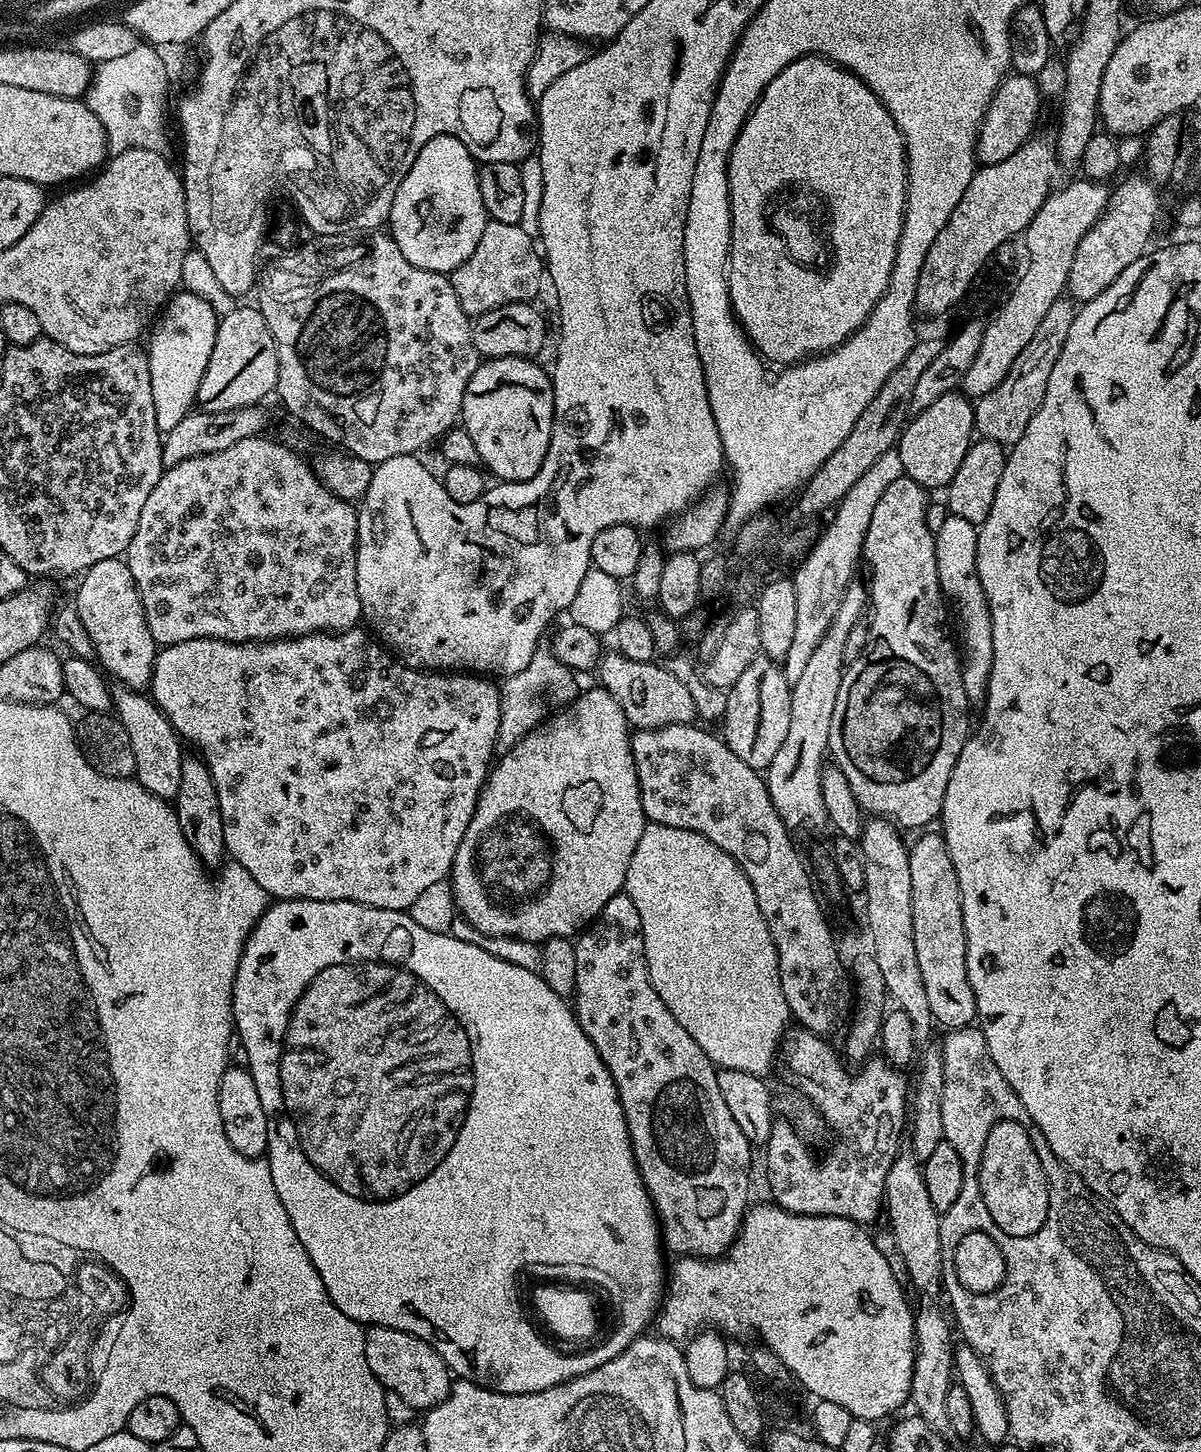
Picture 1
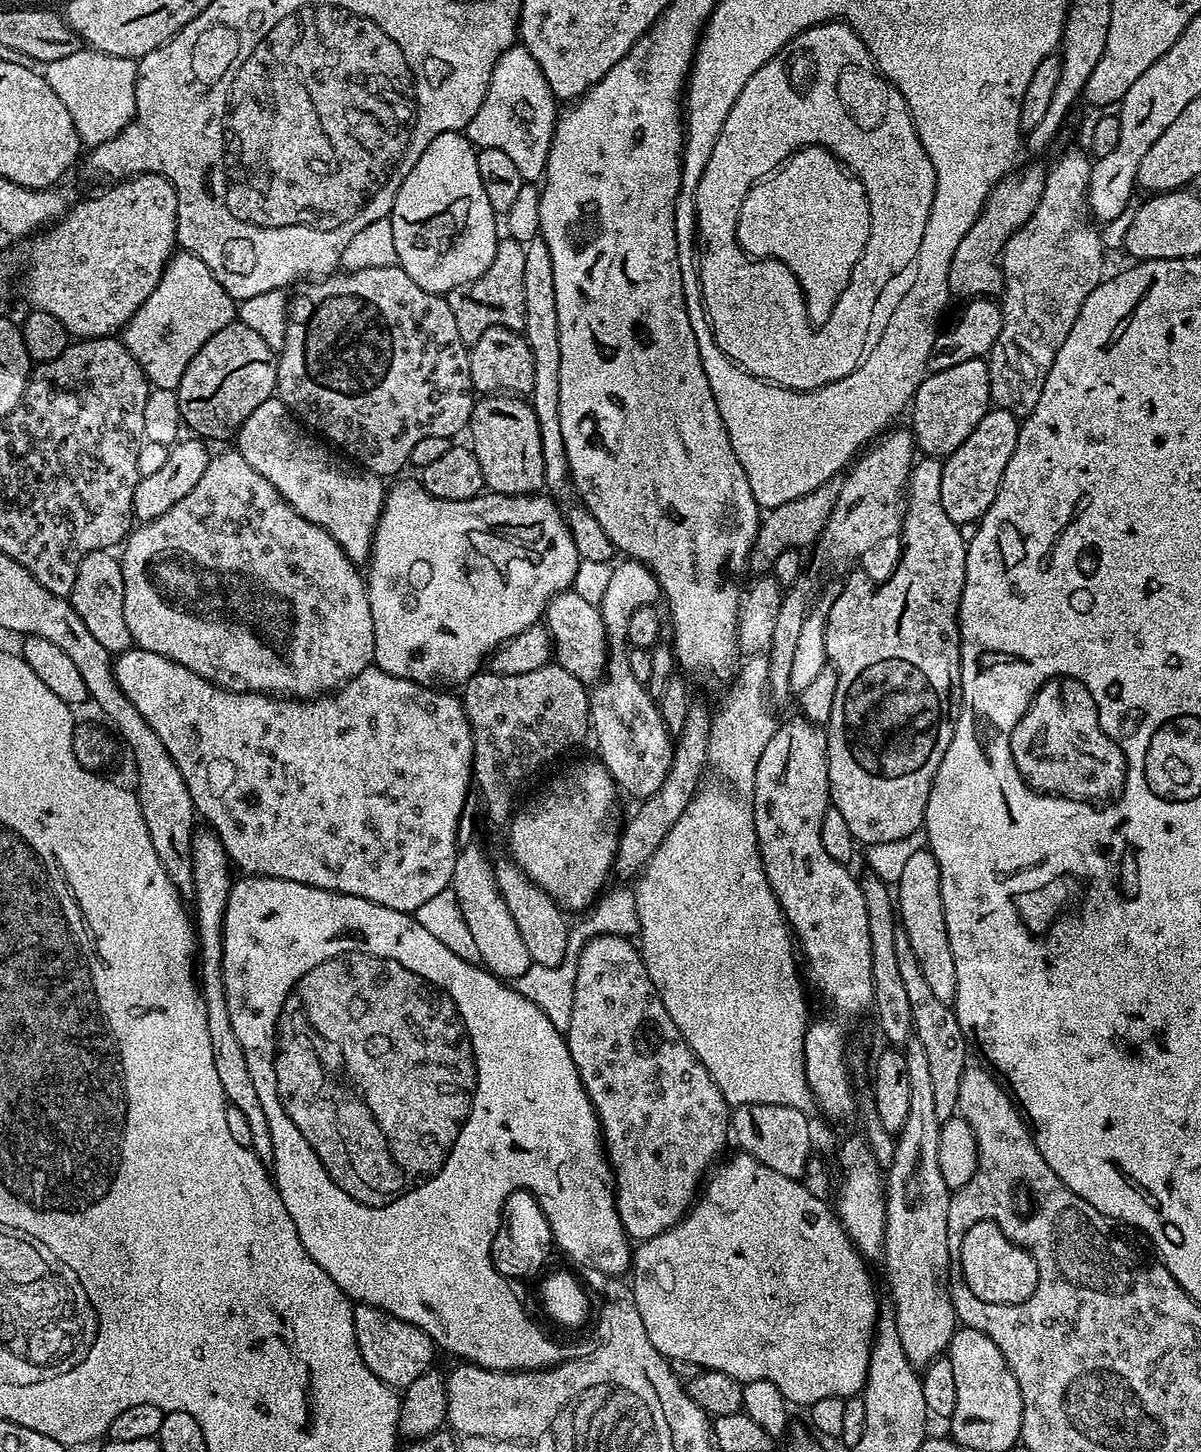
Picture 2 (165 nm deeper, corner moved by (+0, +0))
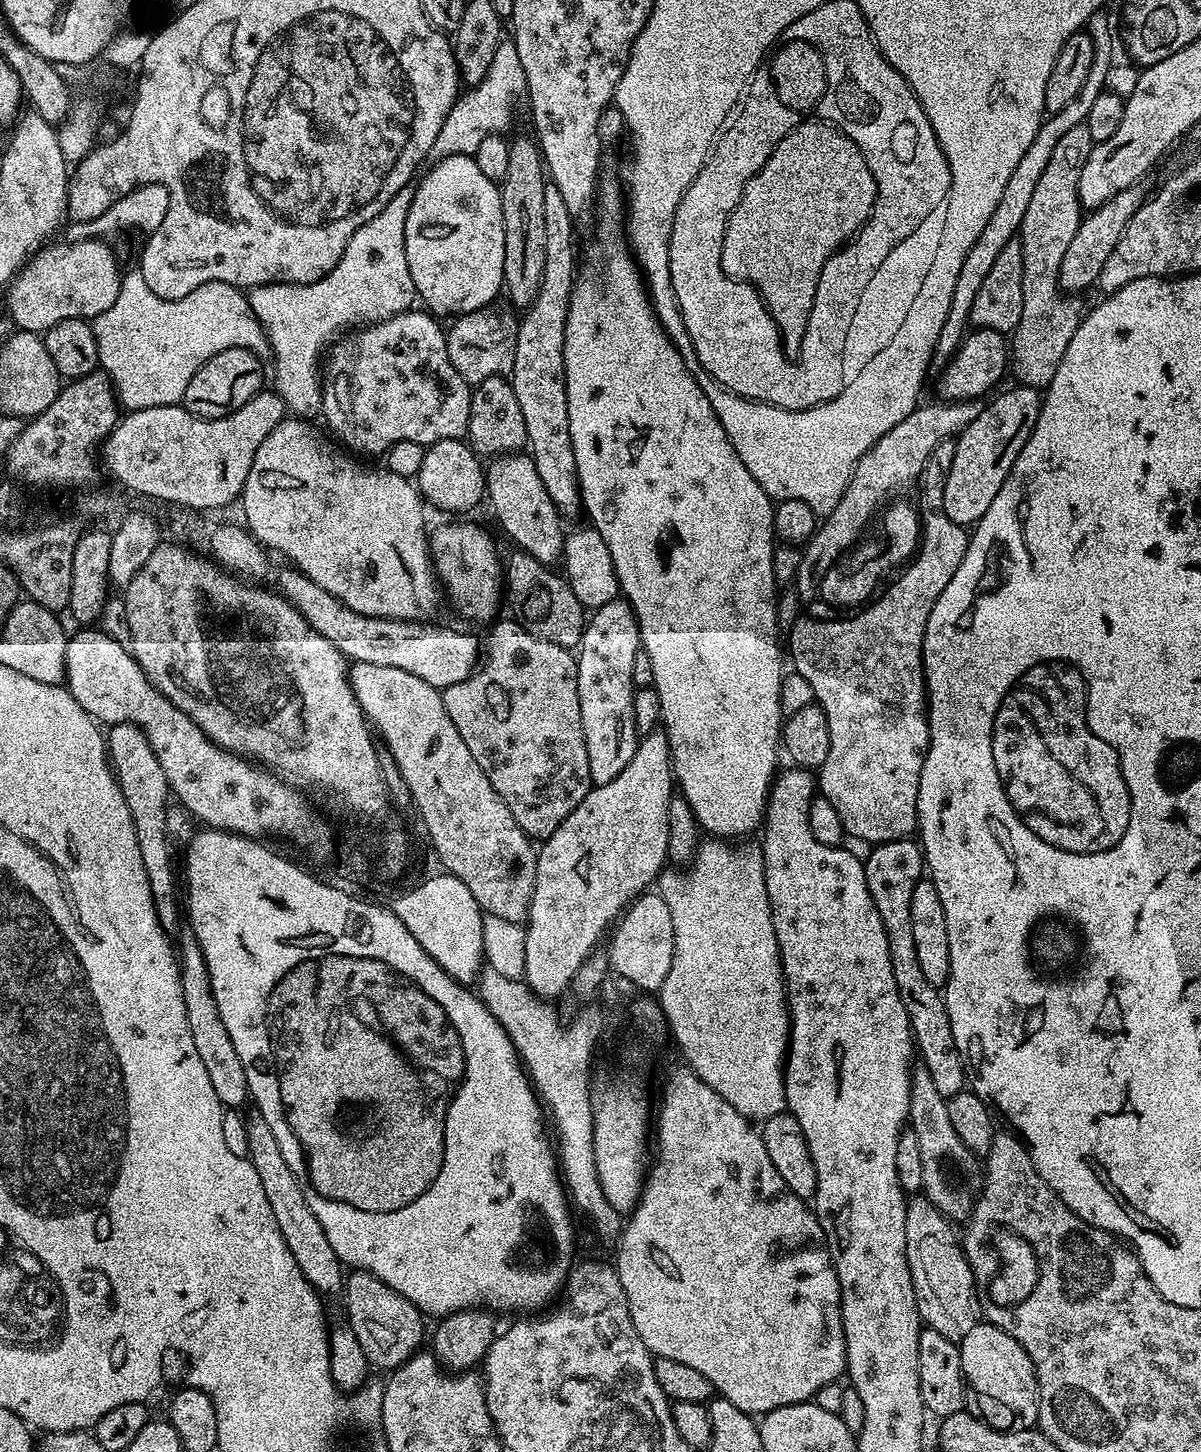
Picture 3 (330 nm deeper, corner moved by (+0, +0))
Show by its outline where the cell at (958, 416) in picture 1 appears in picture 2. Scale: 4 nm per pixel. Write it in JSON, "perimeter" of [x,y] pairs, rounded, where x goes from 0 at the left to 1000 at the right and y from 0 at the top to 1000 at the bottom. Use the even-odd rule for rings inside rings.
{"perimeter":[[[805,247],[790,255],[774,257],[759,273],[758,295],[764,309],[774,315],[788,315],[794,312],[818,289],[825,280],[823,253],[820,247]]]}

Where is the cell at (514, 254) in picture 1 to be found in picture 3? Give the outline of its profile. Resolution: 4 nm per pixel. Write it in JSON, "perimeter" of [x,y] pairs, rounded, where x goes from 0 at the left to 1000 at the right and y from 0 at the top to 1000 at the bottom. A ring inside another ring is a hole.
{"perimeter":[[[407,211],[399,212],[396,215],[389,215],[387,218],[379,218],[376,221],[376,227],[372,227],[373,246],[385,258],[391,266],[400,264],[409,259],[420,259],[425,257],[428,252],[428,238],[431,230],[431,218],[425,211],[413,212]]]}

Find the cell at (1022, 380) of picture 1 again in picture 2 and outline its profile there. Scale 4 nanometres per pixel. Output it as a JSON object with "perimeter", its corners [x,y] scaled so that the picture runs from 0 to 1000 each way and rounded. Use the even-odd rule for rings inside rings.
{"perimeter":[[[902,101],[899,102],[888,103],[877,112],[876,116],[874,113],[869,120],[864,142],[861,142],[858,150],[854,150],[853,155],[836,167],[836,172],[831,180],[831,184],[836,188],[836,218],[834,230],[831,230],[831,236],[828,236],[821,246],[823,267],[825,278],[830,281],[839,282],[847,288],[858,286],[861,280],[864,280],[868,266],[871,266],[871,258],[874,258],[874,252],[878,252],[878,247],[881,241],[884,241],[884,236],[888,236],[888,230],[891,230],[891,225],[894,225],[894,219],[898,219],[901,208],[908,205],[908,202],[921,190],[921,187],[918,187],[921,173],[916,166],[915,159],[909,158],[910,152],[908,151],[905,139],[910,111],[907,105]]]}

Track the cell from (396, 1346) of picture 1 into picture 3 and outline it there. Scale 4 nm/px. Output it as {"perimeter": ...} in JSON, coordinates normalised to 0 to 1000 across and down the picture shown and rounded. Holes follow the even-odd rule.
{"perimeter":[[[291,875],[285,890],[290,892],[289,914],[298,921],[298,927],[301,927],[301,933],[305,933],[311,943],[331,943],[351,930],[352,926],[350,925],[355,923],[354,907],[337,893],[321,886],[318,880],[311,880],[307,876]]]}

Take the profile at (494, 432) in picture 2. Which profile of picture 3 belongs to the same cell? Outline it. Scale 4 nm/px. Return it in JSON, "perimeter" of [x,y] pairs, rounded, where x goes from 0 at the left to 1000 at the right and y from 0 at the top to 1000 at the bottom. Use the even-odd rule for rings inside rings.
{"perimeter":[[[442,313],[412,315],[405,322],[405,344],[407,348],[410,346],[410,353],[417,365],[430,374],[429,377],[432,379],[440,380],[447,387],[454,390],[467,388],[471,364],[466,362],[468,356],[458,340],[455,340],[455,335],[451,335],[448,321],[445,321]]]}

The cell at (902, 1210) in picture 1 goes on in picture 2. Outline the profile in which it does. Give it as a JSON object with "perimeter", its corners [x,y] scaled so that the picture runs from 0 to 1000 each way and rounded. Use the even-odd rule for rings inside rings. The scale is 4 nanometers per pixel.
{"perimeter":[[[762,715],[756,717],[752,722],[754,734],[758,739],[758,764],[754,767],[754,775],[745,783],[744,800],[738,806],[738,847],[734,868],[739,875],[739,887],[743,889],[743,901],[746,915],[751,924],[751,930],[760,942],[769,944],[774,938],[787,933],[791,921],[798,914],[798,907],[789,890],[789,873],[791,858],[788,850],[788,839],[793,824],[781,803],[781,781],[784,772],[778,765],[778,750],[774,743],[774,729],[768,723],[768,718]]]}

